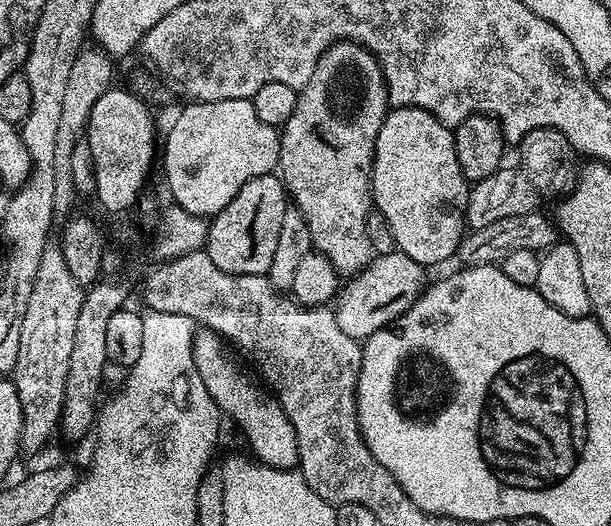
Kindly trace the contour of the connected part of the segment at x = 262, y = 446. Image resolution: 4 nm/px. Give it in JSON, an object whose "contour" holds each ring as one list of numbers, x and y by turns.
{"contour":[[206,328,194,331,191,340,191,359,194,360,197,372,205,383,205,390,209,392,217,408,226,417,228,414,239,425,240,430,247,437,248,444,251,445,250,453,260,463,273,469,289,470,298,467,297,432,293,432,293,424,289,424,289,416,285,416,275,395,264,389,258,381,255,383,239,367,238,360,230,352,232,353,228,343,215,331]]}

